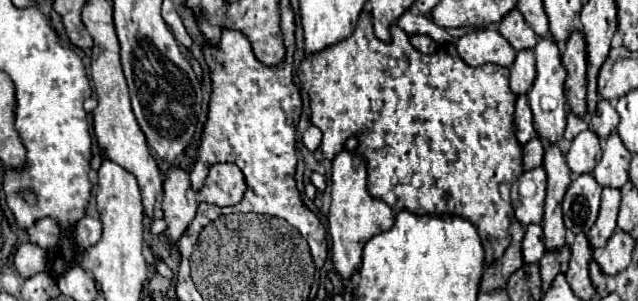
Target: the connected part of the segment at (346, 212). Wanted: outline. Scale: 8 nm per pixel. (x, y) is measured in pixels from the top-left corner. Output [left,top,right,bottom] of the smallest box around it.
[329,152,395,278]

